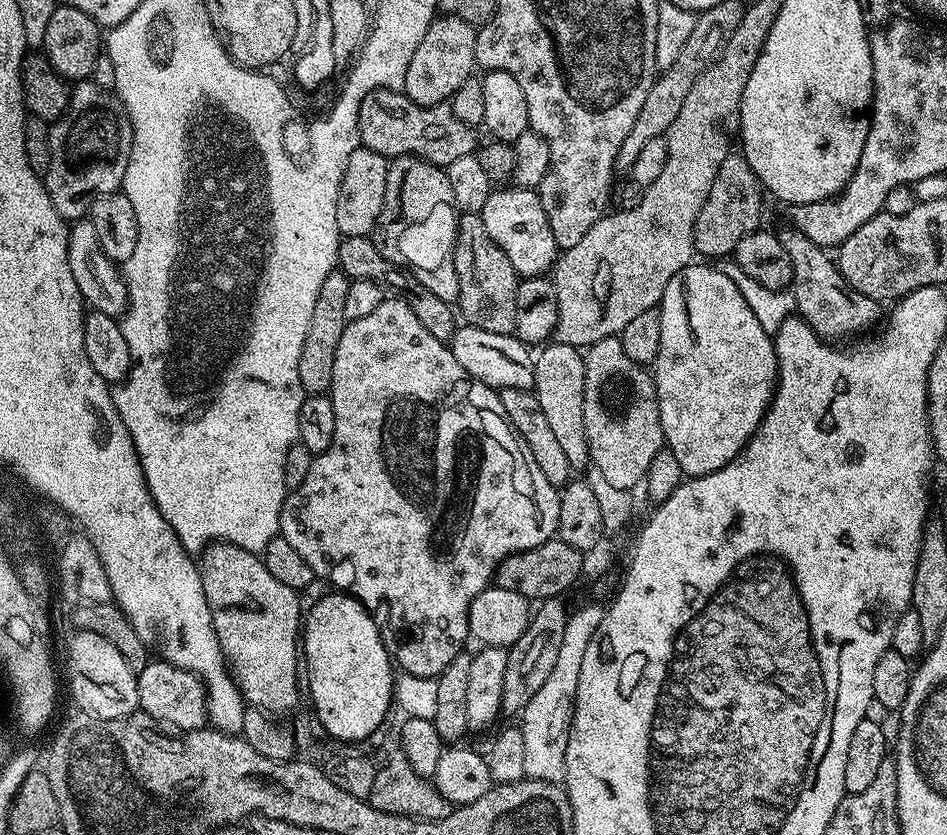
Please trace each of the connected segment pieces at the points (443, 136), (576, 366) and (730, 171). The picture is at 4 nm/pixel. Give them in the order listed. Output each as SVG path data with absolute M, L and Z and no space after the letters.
M379 88L364 99L358 126L361 145L389 158L420 156L431 164L447 166L454 162L454 158L473 155L478 148L477 129L460 122L452 113L451 103L431 104L423 108L403 91L394 88Z
M548 342L535 353L534 382L532 388L538 398L538 406L546 413L550 430L566 453L566 462L573 470L588 468L588 443L586 442L586 418L582 418L584 401L584 358L581 349L569 344Z
M729 154L722 162L722 166L718 166L718 174L714 177L714 186L710 186L710 194L706 198L702 210L698 210L698 218L694 222L693 249L699 255L701 252L704 256L731 257L736 251L738 242L742 242L742 238L746 238L746 234L755 232L761 227L760 211L764 208L763 195L765 196L765 193L762 191L760 179L754 174L752 167L748 165L745 156L742 154Z

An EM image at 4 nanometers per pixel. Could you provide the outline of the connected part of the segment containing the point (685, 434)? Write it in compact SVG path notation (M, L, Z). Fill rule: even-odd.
M699 262L686 265L682 270L678 270L678 274L674 274L674 278L670 278L664 291L664 297L661 298L658 305L658 311L662 330L660 331L660 349L654 361L654 379L666 448L673 452L685 477L714 474L725 468L747 446L748 439L756 433L762 418L768 413L768 406L772 402L772 394L776 390L778 379L778 362L776 361L776 346L773 337L770 335L765 321L758 319L754 310L750 310L750 306L746 306L746 298L742 298L742 294L738 294L738 286L734 286L734 282L730 282L730 278L726 278L726 274L722 274L719 267L707 268L706 265L699 264Z

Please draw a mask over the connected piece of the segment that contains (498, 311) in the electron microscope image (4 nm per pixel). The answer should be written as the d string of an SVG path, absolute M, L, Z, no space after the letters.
M479 212L459 213L452 265L458 274L458 312L463 323L472 324L478 330L486 330L490 334L513 335L518 318L518 286L521 277L516 275L514 262L506 258L502 246L490 238L486 222L482 222Z

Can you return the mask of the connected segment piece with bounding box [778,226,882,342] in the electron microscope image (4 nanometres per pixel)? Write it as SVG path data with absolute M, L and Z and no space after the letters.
M793 226L779 229L778 235L792 263L790 291L796 303L796 312L800 319L805 320L813 328L820 339L844 342L840 340L846 339L847 336L859 337L881 323L881 301L866 298L866 294L858 294L858 290L847 284L840 274L840 269L836 267L835 259L825 249L816 245L810 238L806 238Z

